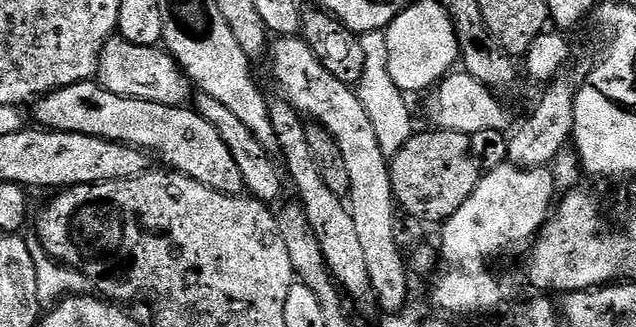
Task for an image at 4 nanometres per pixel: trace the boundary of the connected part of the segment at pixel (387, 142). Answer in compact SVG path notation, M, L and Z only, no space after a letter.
M368 31L361 36L364 45L364 73L362 80L356 85L358 99L364 105L364 113L368 113L368 119L376 129L376 139L380 141L380 149L388 157L400 153L411 135L415 134L414 115L410 112L410 103L407 96L392 81L392 73L388 73L388 45L386 44L386 32Z

